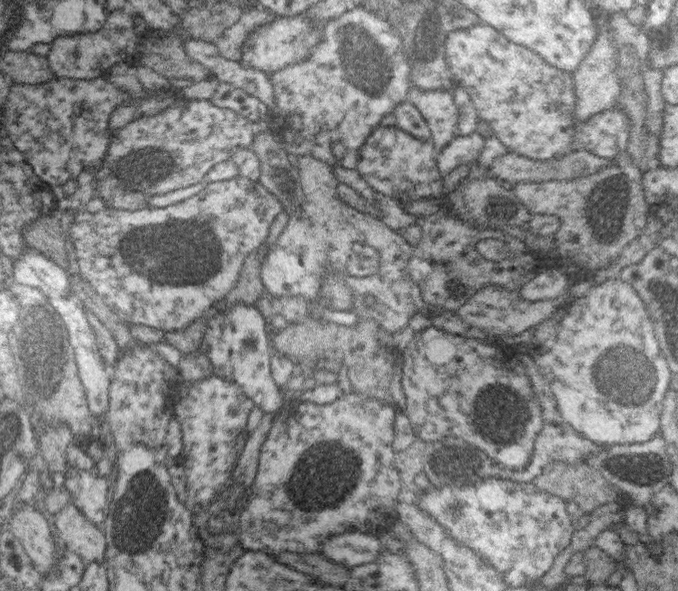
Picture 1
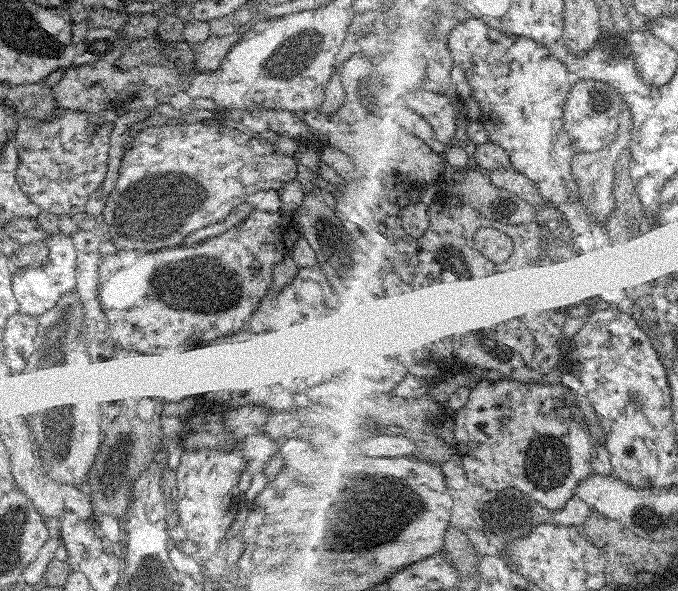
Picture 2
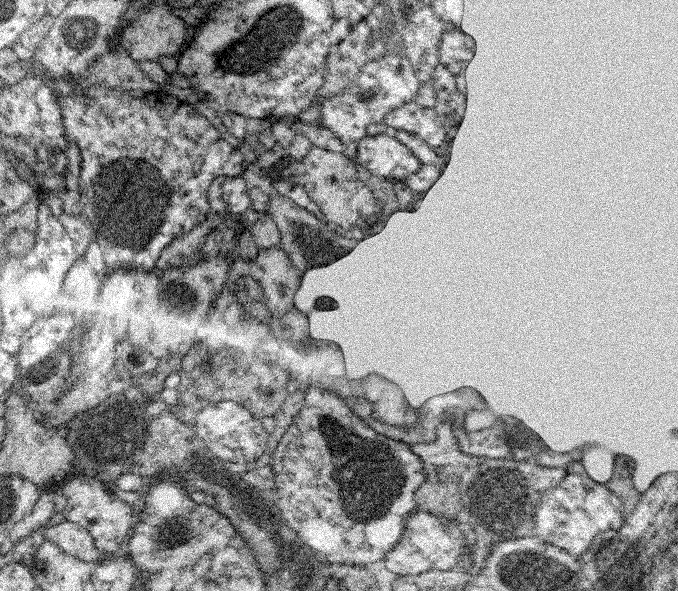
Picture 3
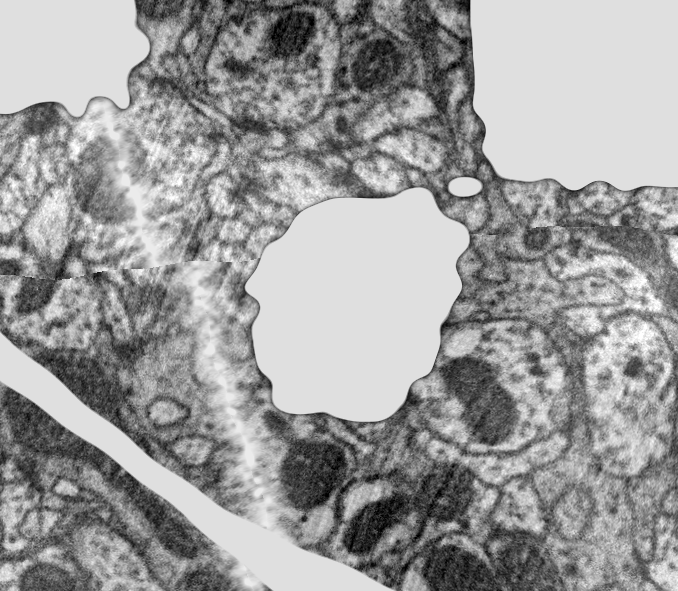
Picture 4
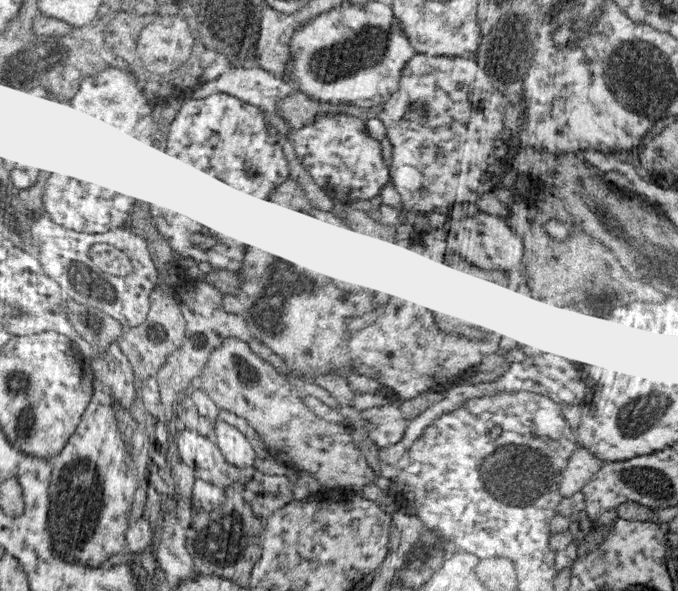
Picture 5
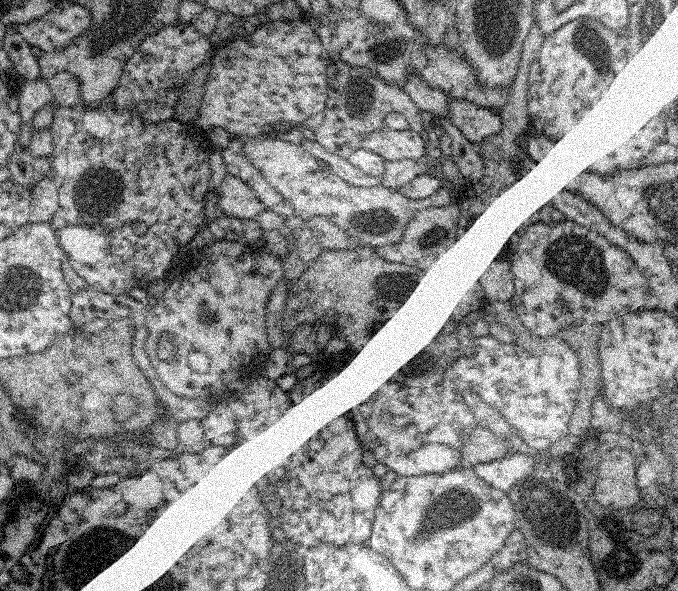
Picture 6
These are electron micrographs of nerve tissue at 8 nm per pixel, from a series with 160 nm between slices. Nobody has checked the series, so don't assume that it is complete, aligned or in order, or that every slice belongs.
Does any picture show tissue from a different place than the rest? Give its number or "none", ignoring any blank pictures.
none

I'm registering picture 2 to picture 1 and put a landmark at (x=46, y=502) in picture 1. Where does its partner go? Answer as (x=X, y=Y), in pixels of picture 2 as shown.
(x=63, y=573)

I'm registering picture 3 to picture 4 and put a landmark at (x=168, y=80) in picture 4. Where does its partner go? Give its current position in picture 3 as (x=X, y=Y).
(x=157, y=95)

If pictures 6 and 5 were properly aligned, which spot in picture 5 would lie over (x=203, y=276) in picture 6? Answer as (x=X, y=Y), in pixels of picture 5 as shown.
(x=441, y=368)

